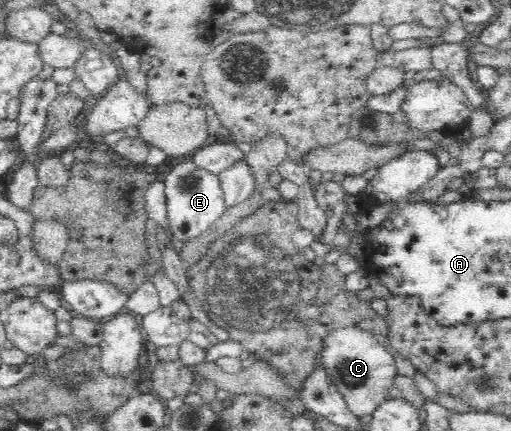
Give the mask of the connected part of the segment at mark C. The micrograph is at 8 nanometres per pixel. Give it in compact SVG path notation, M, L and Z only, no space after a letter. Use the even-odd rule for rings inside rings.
M355 325L334 328L324 336L320 355L322 370L328 376L328 382L347 401L354 415L372 415L388 398L388 391L397 377L397 369L394 357L376 335Z

